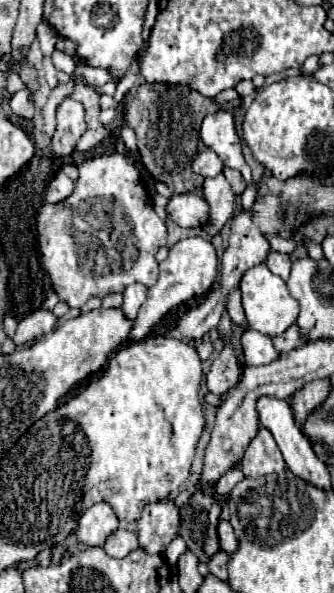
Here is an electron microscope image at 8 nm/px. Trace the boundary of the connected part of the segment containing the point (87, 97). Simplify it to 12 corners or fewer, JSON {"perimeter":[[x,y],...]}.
{"perimeter":[[76,80],[74,100],[86,108],[88,128],[98,128],[98,92]]}

